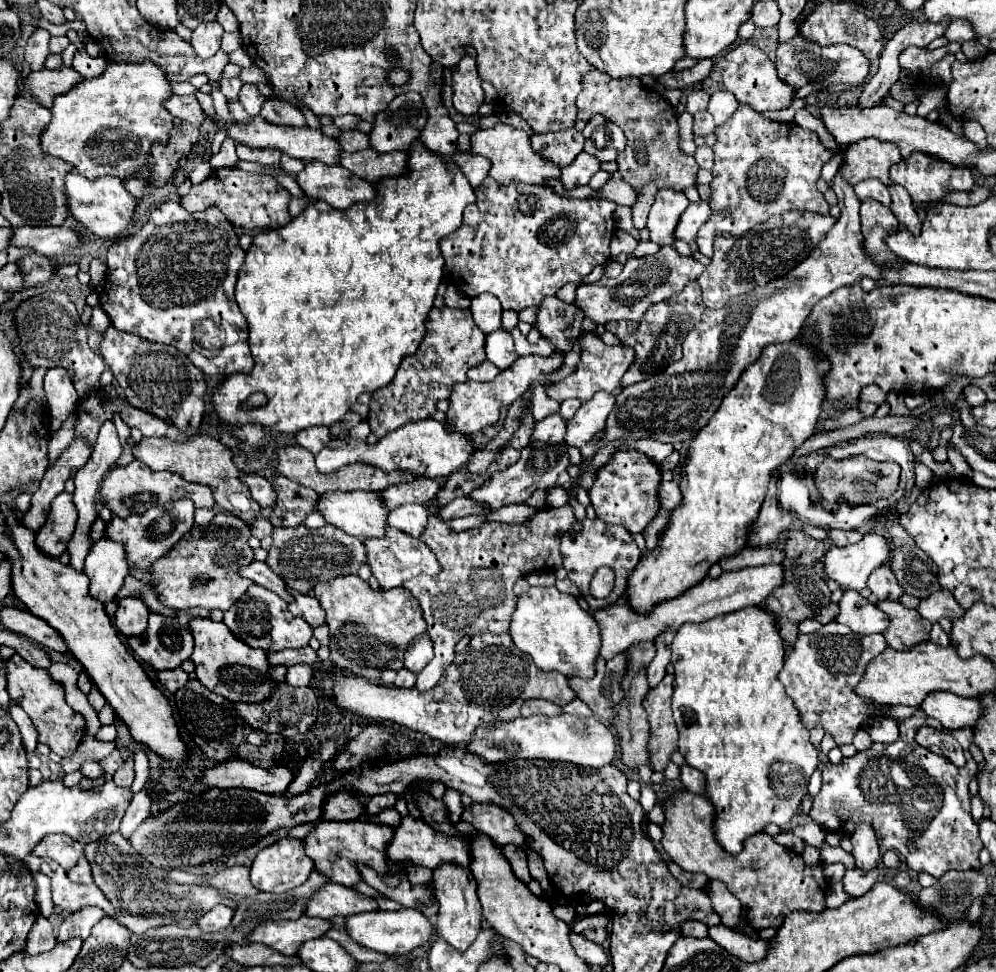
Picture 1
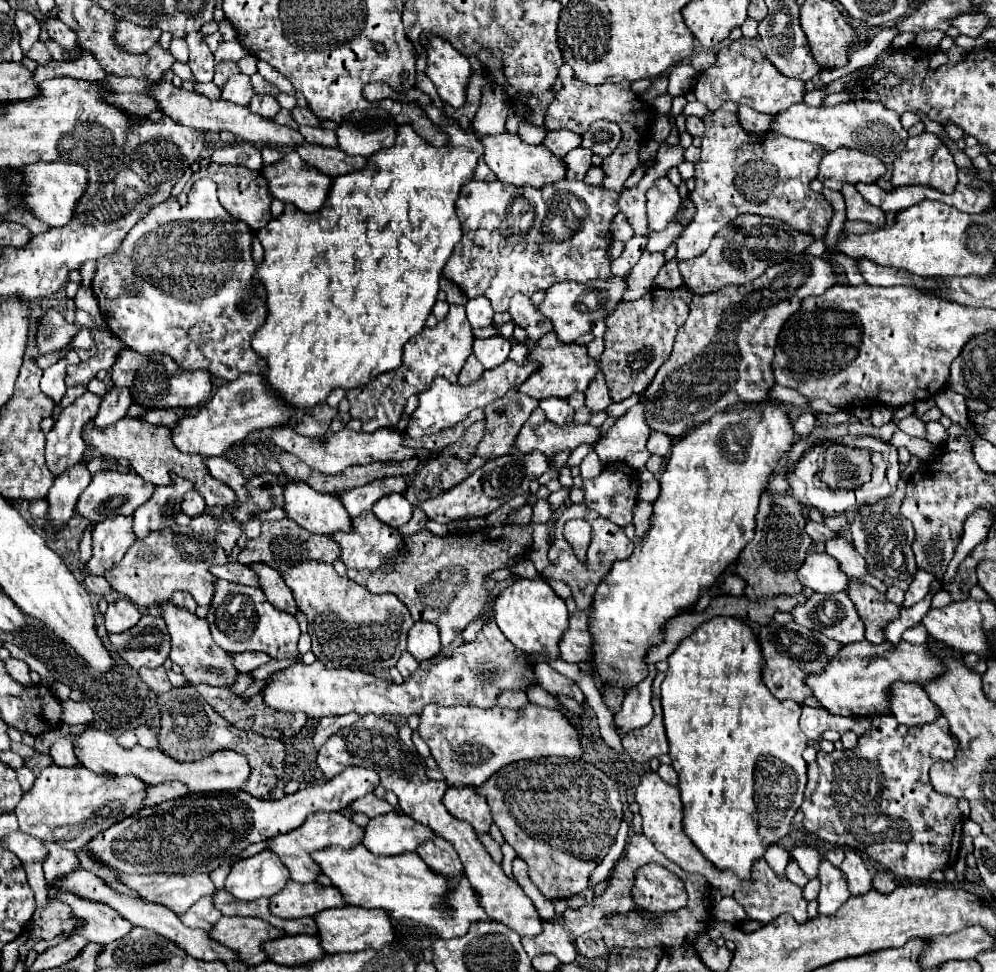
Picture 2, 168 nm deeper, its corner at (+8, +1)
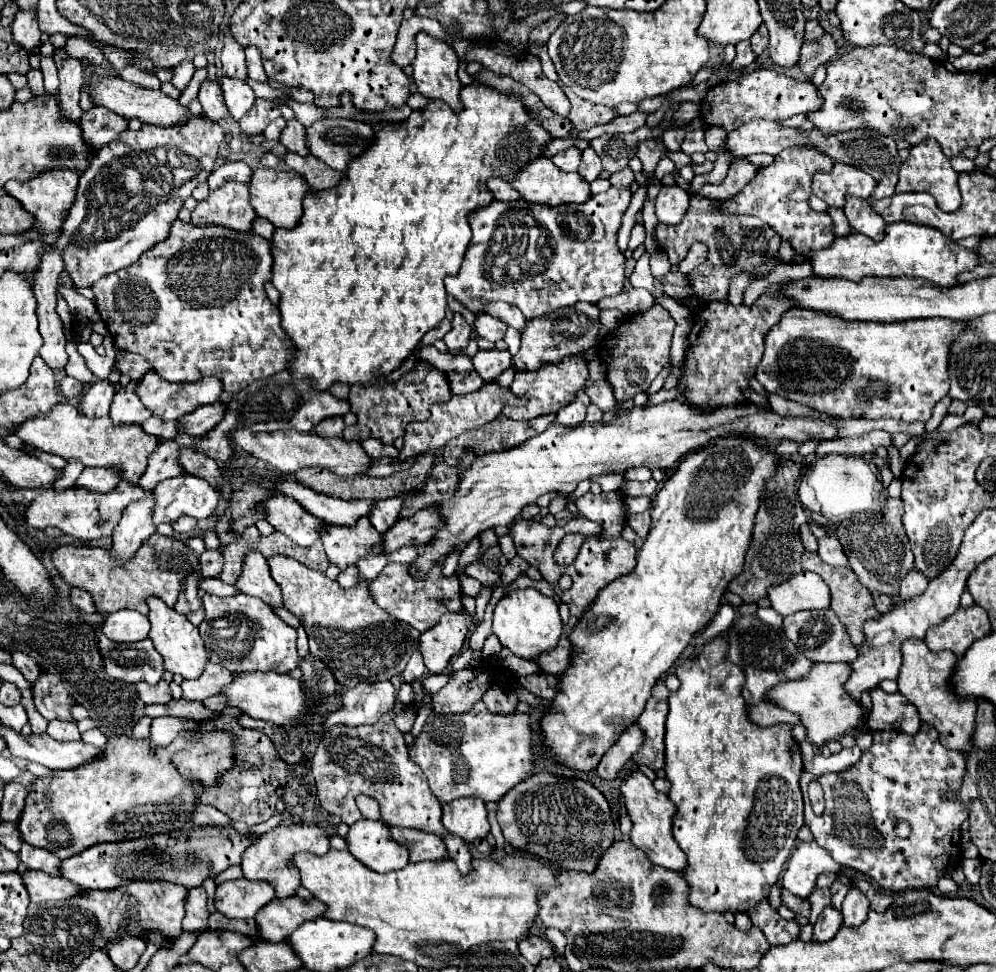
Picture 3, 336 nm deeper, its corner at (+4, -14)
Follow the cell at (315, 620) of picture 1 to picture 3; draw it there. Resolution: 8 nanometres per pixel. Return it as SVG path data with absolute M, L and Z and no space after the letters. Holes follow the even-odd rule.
M248 552L244 556L242 574L234 582L234 586L238 592L242 592L246 596L260 598L270 606L282 606L280 588L274 582L274 578L270 576L266 558L260 552Z

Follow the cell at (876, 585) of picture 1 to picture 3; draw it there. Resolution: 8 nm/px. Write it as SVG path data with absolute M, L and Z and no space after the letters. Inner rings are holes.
M828 532L824 538L818 540L818 556L822 560L826 560L826 564L848 566L846 554L842 552L842 544L838 542L838 538L832 532Z

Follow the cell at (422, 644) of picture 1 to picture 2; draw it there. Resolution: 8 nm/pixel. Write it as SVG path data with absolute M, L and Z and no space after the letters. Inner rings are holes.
M416 623L410 631L408 631L408 645L406 651L410 655L414 655L414 659L426 661L426 659L434 659L440 651L440 635L436 625L432 623Z

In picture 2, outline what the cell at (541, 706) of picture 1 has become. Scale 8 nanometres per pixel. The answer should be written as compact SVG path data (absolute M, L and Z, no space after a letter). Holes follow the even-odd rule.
M504 691L500 697L498 697L498 705L500 707L508 707L508 709L522 709L526 707L530 701L526 697L524 691Z

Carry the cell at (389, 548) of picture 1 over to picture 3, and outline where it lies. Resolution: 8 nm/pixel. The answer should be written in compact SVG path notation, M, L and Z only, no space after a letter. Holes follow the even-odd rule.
M366 516L358 520L358 524L354 526L326 524L320 538L328 554L328 560L340 566L340 570L344 570L348 564L356 564L362 556L374 554L372 548L376 544L382 544L382 534L372 528Z

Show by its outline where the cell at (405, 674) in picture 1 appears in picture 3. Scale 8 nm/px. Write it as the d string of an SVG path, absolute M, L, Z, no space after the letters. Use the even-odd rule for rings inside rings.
M418 650L412 654L412 658L410 658L410 662L406 664L406 670L402 672L402 676L404 676L404 680L406 680L408 684L426 676L426 666L424 666L422 654L420 654Z

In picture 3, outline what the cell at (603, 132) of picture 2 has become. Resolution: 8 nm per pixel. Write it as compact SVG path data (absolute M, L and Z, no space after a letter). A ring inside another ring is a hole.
M638 128L632 134L602 134L600 138L592 140L590 146L598 152L598 156L602 158L602 166L604 170L608 170L610 174L620 172L622 168L628 166L628 160L636 154L636 146L638 142L650 138L660 136L660 128Z

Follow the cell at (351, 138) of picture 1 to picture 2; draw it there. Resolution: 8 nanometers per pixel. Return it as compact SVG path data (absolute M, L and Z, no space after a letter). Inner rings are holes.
M300 127L300 133L306 137L308 143L316 143L322 147L338 147L336 133L322 129L322 127Z

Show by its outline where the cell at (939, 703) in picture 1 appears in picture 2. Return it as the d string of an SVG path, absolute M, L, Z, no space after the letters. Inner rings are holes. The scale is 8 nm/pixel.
M902 683L892 687L890 711L902 725L922 725L940 717L938 705L934 705L918 683Z

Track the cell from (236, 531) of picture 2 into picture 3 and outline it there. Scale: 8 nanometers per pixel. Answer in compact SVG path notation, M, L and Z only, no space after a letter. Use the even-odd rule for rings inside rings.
M204 550L200 554L200 574L202 578L216 578L222 570L222 552L220 550Z

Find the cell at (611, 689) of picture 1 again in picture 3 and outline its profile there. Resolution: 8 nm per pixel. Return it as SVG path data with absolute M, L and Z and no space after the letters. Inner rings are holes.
M530 674L530 676L522 676L520 678L520 684L528 692L532 692L532 694L544 698L544 700L552 700L554 698L556 682L558 682L558 678L552 676L552 674Z

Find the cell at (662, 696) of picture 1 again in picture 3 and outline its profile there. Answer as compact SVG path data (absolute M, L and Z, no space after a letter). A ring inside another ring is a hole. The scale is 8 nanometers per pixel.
M658 682L652 688L646 710L636 722L644 732L644 744L632 758L636 764L646 764L652 770L660 770L664 766L664 724L668 716L668 696L670 690L666 684Z

